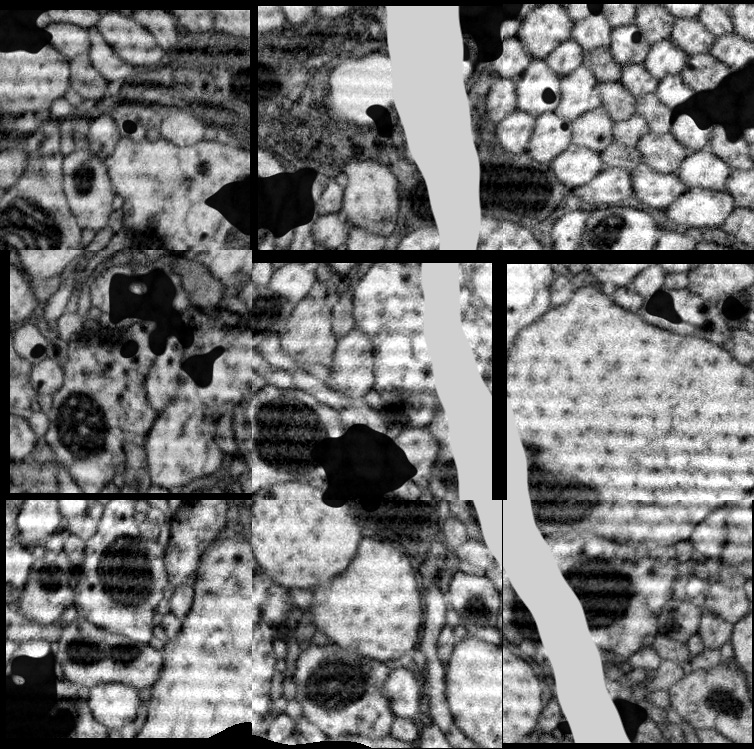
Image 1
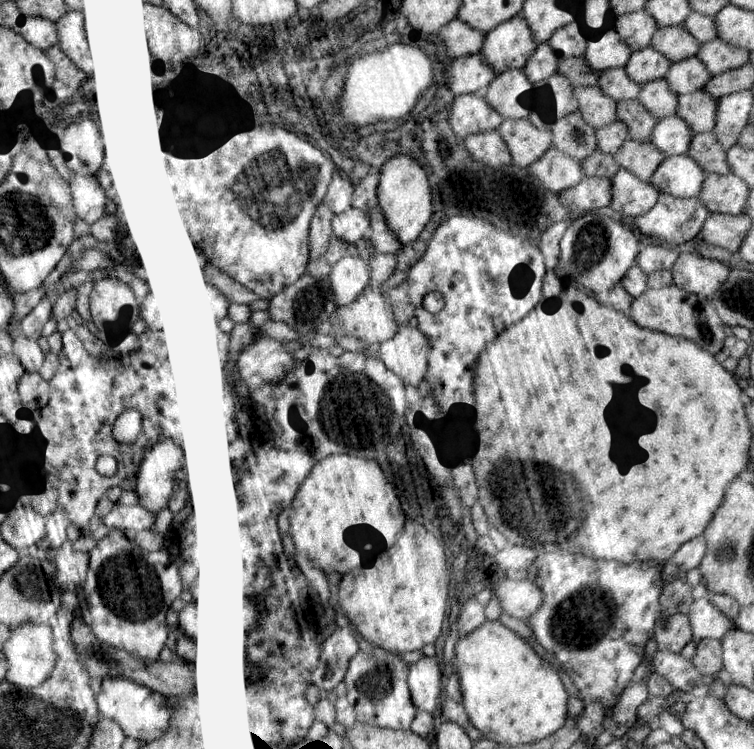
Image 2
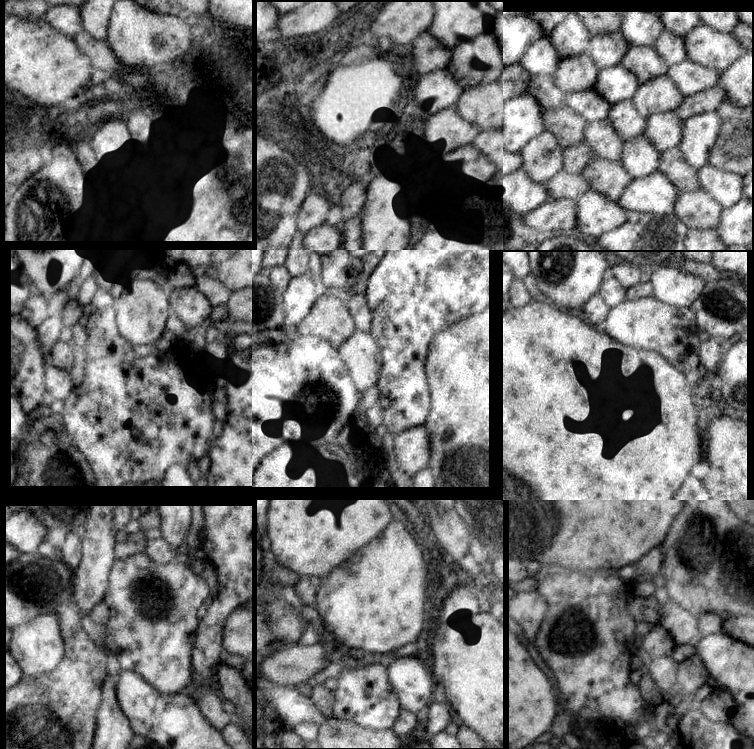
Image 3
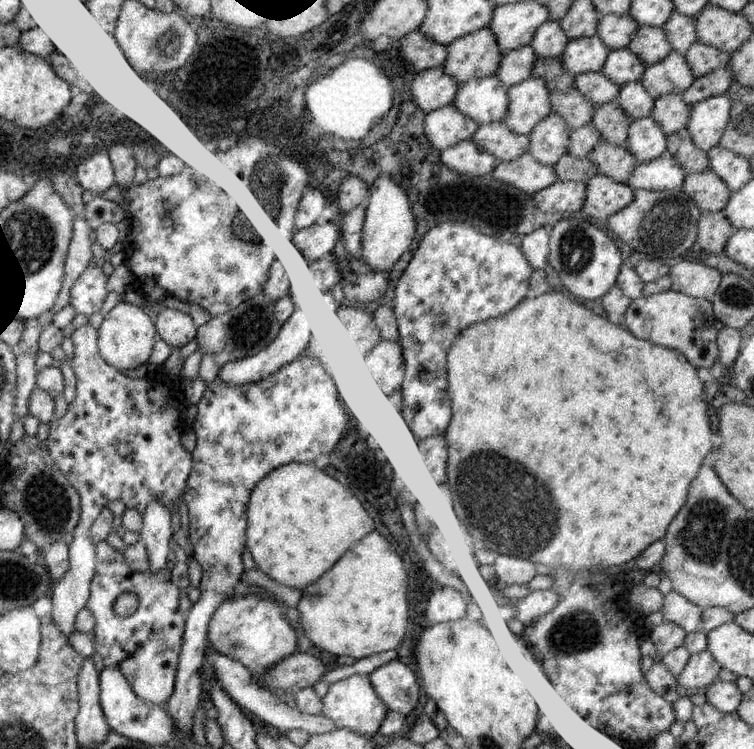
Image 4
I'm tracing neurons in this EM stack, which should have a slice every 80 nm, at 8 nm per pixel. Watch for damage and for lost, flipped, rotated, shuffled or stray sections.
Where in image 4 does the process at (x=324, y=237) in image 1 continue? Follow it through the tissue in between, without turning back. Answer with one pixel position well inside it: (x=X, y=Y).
(x=316, y=243)

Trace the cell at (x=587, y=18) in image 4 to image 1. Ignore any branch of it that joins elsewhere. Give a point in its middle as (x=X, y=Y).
(x=619, y=9)

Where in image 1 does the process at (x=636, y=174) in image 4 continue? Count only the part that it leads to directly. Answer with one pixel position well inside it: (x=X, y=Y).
(x=704, y=170)

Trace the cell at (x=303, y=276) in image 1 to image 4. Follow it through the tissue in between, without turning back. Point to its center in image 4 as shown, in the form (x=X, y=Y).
(x=292, y=342)

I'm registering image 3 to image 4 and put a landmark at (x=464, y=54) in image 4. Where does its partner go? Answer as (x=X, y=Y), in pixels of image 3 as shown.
(x=460, y=63)

